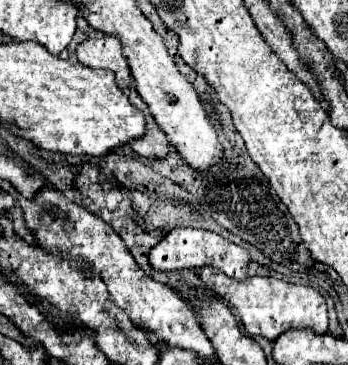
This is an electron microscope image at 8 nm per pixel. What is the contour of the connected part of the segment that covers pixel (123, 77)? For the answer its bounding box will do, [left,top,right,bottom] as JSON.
[76,36,130,90]

